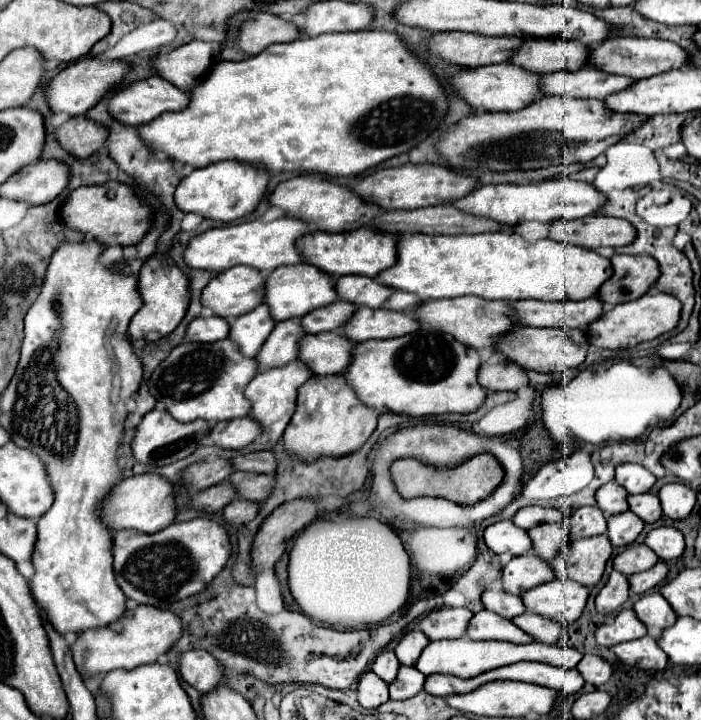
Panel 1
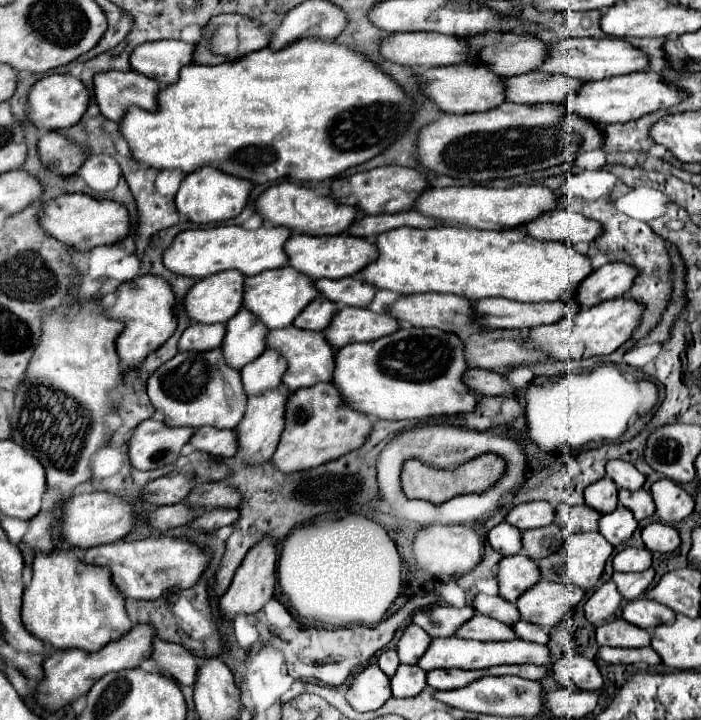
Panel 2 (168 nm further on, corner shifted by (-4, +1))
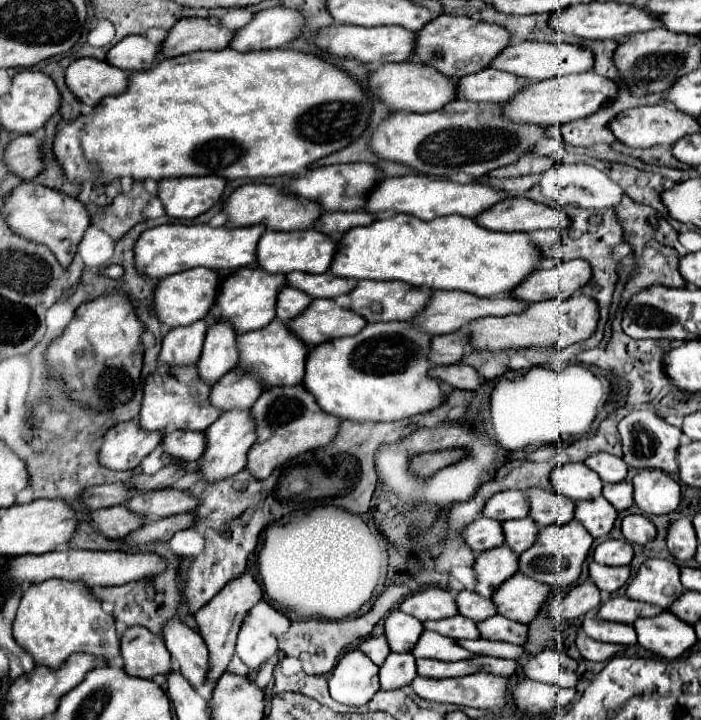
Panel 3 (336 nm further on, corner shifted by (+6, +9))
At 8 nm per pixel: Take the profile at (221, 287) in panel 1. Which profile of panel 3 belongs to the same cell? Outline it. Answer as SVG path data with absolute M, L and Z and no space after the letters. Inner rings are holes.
M192 268L172 276L166 276L158 282L154 290L154 308L160 318L170 328L188 326L196 320L202 320L208 314L208 306L212 306L212 298L216 298L216 290L220 288L220 274L208 268Z

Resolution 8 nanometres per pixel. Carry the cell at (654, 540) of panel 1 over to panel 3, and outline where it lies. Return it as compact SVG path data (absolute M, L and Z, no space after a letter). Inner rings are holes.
M634 514L622 520L622 534L630 544L648 544L656 538L656 526L646 516Z

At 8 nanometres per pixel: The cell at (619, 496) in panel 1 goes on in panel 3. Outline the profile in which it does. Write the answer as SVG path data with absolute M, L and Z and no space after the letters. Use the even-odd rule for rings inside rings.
M562 464L550 473L550 482L557 494L572 500L594 500L602 496L602 480L584 464Z

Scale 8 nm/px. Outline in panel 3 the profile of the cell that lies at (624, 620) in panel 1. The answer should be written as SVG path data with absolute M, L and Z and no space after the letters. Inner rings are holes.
M584 618L582 630L586 632L586 636L600 642L612 642L622 646L636 644L636 632L632 624L620 624L620 622L610 622L602 618Z

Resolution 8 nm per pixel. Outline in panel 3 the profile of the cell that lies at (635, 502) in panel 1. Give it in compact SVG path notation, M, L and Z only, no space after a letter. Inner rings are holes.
M620 482L620 484L604 484L604 498L616 508L616 510L628 510L634 504L632 498L632 484Z

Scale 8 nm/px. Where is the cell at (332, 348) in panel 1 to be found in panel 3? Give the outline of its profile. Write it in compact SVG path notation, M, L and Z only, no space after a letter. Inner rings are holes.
M278 318L260 330L238 334L238 350L238 366L246 370L250 368L264 382L266 388L296 386L300 384L300 378L304 378L304 358L308 356L308 348L304 346L304 342L300 342L300 338L292 338L292 334L288 334L288 326Z

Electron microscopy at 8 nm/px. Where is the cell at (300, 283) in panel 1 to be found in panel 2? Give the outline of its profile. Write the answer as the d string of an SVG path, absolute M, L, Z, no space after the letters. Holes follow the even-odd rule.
M288 266L278 270L266 270L256 276L248 276L244 280L244 302L242 306L250 310L266 328L282 328L290 326L292 320L298 316L298 312L304 310L308 302L318 298L318 292L314 290L314 284L310 278L302 278L302 274L294 274Z

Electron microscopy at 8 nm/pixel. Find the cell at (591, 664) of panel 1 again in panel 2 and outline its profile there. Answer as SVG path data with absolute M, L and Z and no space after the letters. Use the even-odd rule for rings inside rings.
M566 654L556 660L552 666L552 676L560 686L566 688L596 692L602 686L602 674L598 666L580 654Z

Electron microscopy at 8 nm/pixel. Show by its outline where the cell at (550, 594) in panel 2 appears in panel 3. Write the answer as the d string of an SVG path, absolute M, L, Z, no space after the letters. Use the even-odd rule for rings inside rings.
M514 574L492 596L498 612L514 622L530 624L550 596L550 586L544 586L526 574Z

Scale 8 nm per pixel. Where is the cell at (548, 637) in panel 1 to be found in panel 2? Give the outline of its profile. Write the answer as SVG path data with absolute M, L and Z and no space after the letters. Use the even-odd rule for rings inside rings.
M518 620L518 622L512 626L512 630L516 632L516 636L518 636L520 640L526 640L526 642L548 644L548 640L550 640L546 630L542 630L540 626L534 626L534 624L526 622L526 620Z

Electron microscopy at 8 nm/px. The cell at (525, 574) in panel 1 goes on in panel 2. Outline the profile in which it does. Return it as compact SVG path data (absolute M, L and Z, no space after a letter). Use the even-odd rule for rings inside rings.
M524 554L506 556L498 564L498 596L502 596L508 602L516 602L530 586L534 586L540 580L538 564L530 562Z

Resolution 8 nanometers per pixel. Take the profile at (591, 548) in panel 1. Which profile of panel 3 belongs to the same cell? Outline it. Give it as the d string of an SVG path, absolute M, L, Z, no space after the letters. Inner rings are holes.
M576 520L558 526L546 526L540 530L536 544L520 554L520 572L550 586L572 586L582 572L582 564L588 558L592 544L592 534L588 534L588 530L584 530L584 526L580 526Z

